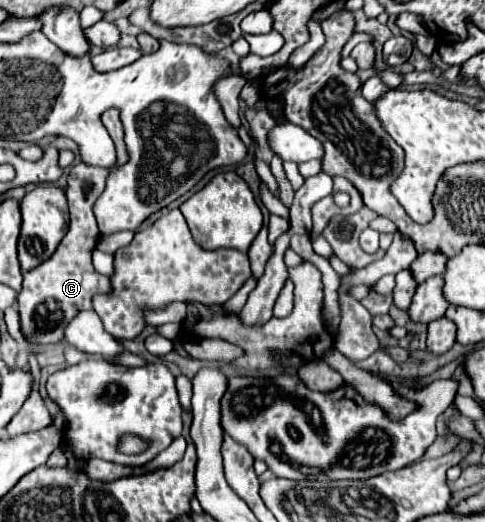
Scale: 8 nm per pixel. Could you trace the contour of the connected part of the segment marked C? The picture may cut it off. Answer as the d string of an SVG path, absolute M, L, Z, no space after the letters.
M82 162L70 170L68 190L66 190L68 210L70 210L68 232L62 238L56 252L46 262L36 266L36 270L24 272L22 292L18 294L18 312L20 312L22 334L32 344L32 348L38 348L46 342L64 340L64 328L78 312L92 310L92 298L96 294L112 294L110 280L104 278L102 274L96 274L90 258L96 240L100 238L92 206L104 190L106 176L108 170L88 166Z

